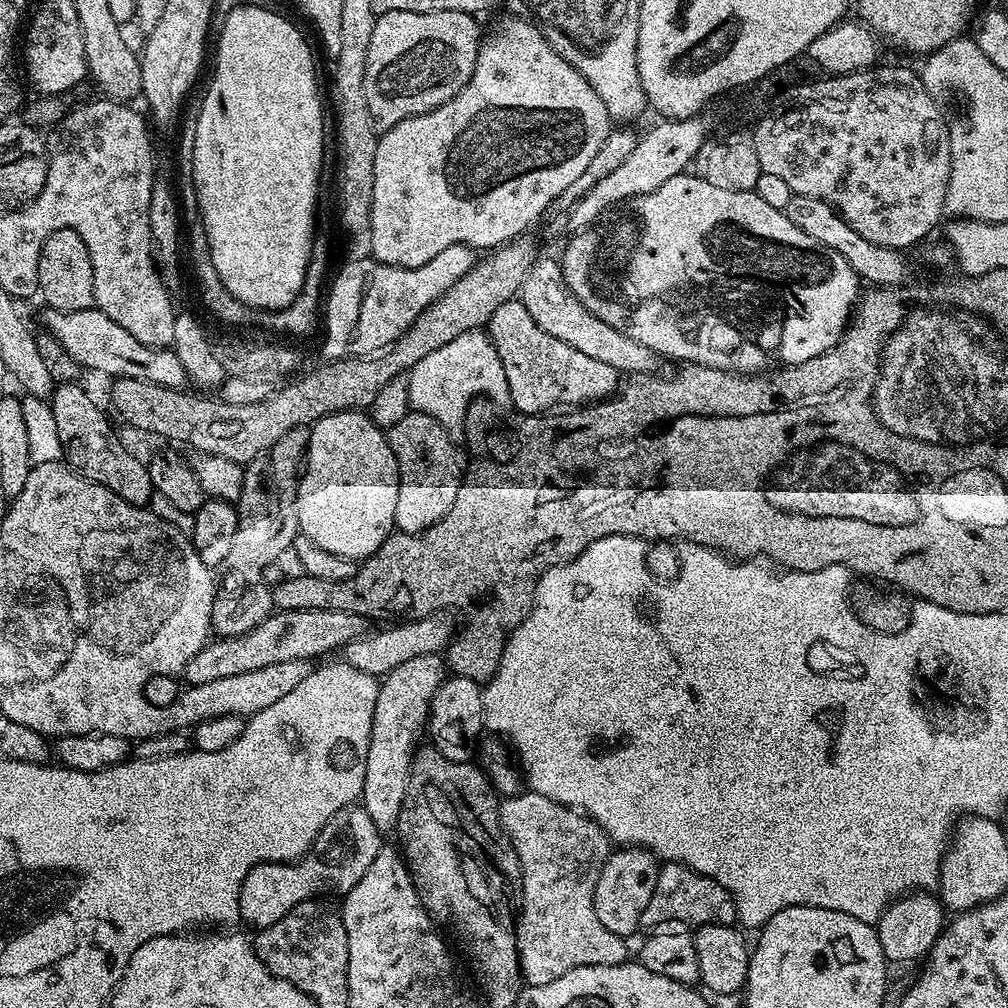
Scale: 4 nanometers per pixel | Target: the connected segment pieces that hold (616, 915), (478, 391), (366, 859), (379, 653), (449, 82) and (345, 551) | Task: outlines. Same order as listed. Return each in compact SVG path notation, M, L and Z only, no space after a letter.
M628 846L613 851L604 861L598 886L594 886L594 914L598 914L598 922L602 922L602 926L614 934L631 937L631 932L640 928L642 910L646 910L654 894L657 875L657 857L643 847Z
M483 331L463 332L438 352L422 358L407 373L406 399L417 412L425 412L434 418L449 434L463 429L464 415L477 398L488 402L508 400L508 383L502 362L496 357L496 348Z
M352 806L347 810L341 810L332 817L331 822L318 834L318 838L309 848L305 856L298 862L284 862L277 866L275 863L255 864L248 871L246 878L240 887L238 906L240 907L240 920L248 923L252 930L269 928L274 926L281 917L285 916L295 904L301 904L304 900L323 897L323 892L337 892L343 894L350 891L357 882L370 870L370 862L378 858L382 847L382 833L374 826L370 814L364 812L363 807Z
M437 614L427 619L409 619L406 622L408 624L400 624L397 628L388 628L385 632L374 633L373 636L363 635L347 644L342 650L342 656L348 659L345 660L347 667L364 672L367 676L383 678L392 668L402 666L402 662L410 658L443 653L454 639L454 627L452 628L448 618L447 615Z
M458 10L441 12L380 12L374 34L370 34L370 50L366 50L366 106L370 106L372 123L381 133L398 126L406 118L426 114L453 100L470 82L482 43L482 31L475 15Z
M363 411L334 412L311 425L306 467L298 480L299 535L334 558L360 562L379 550L393 531L400 468L387 435Z

